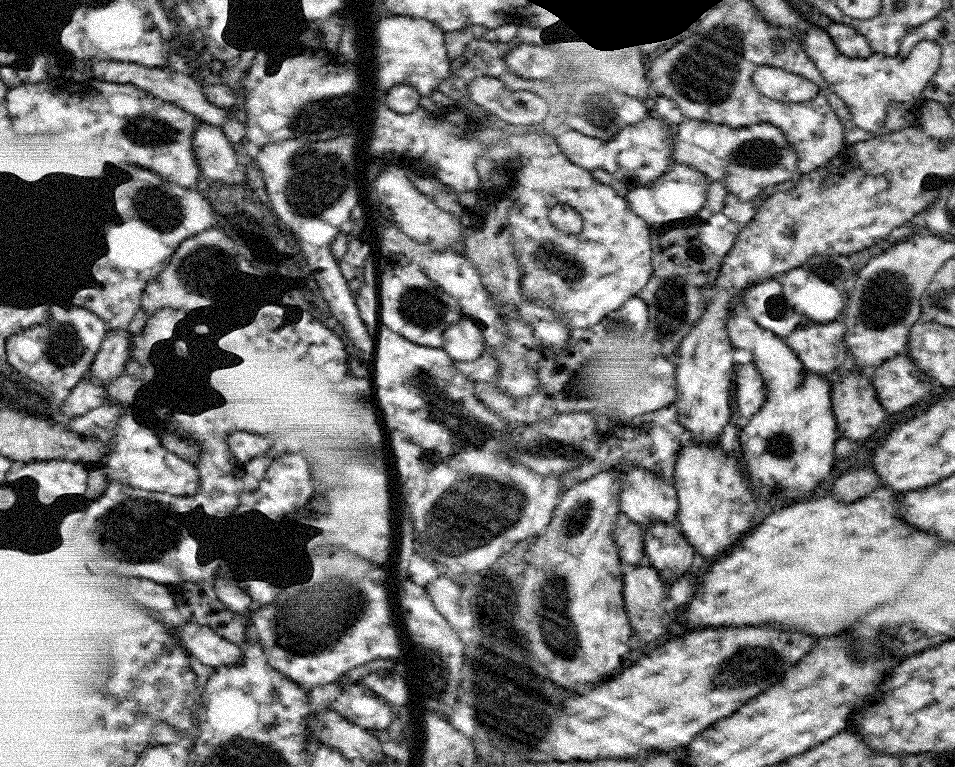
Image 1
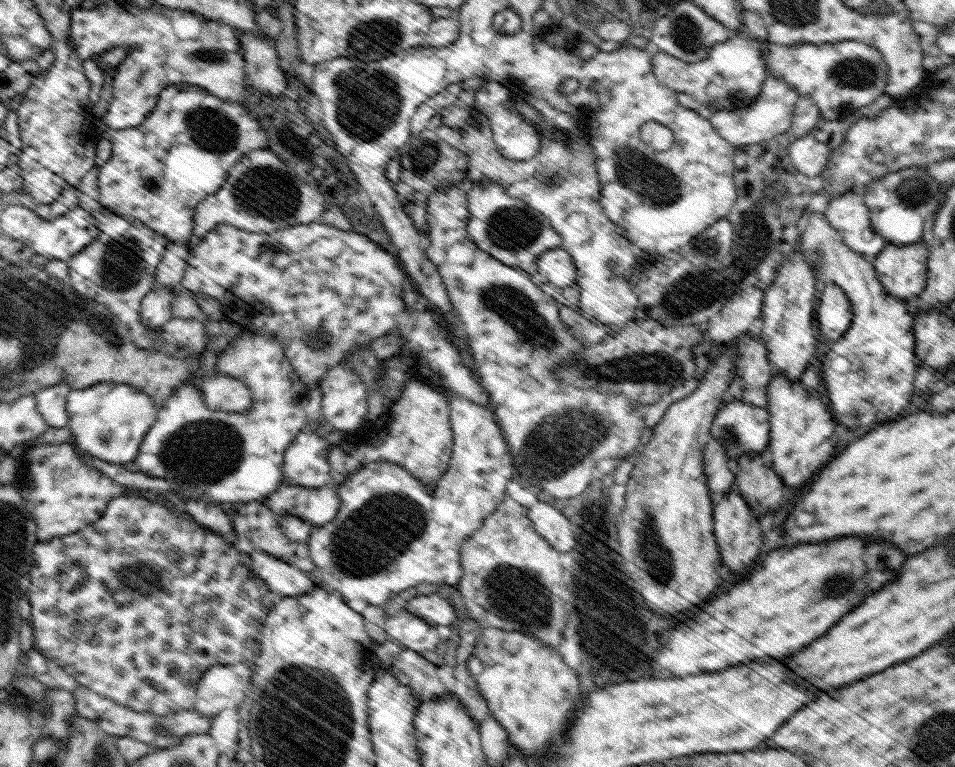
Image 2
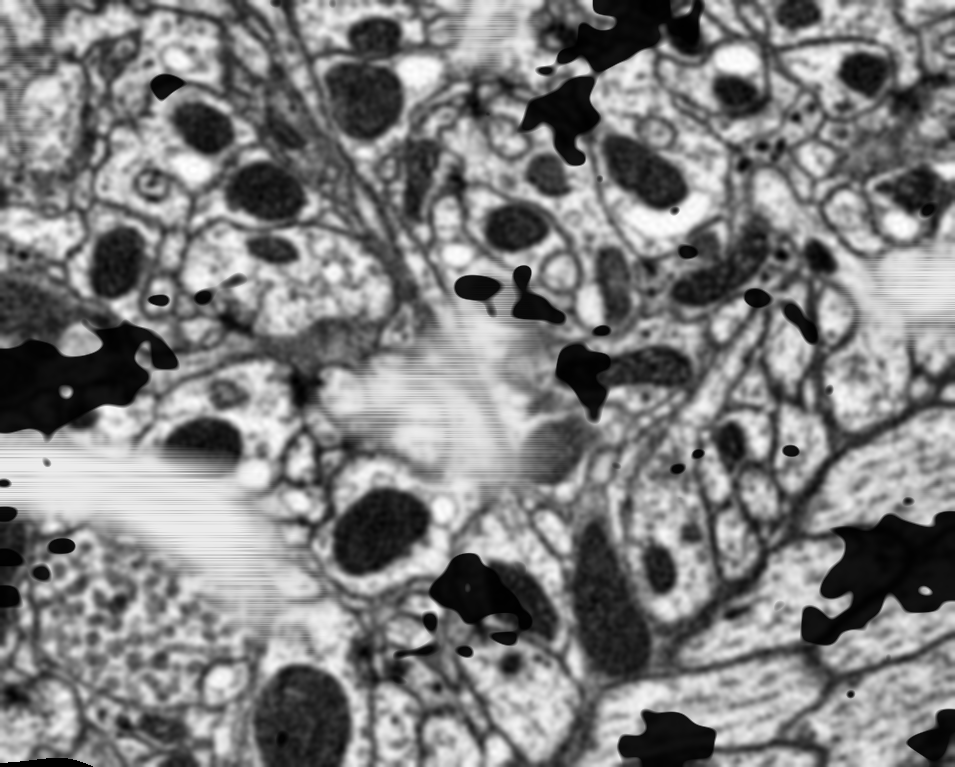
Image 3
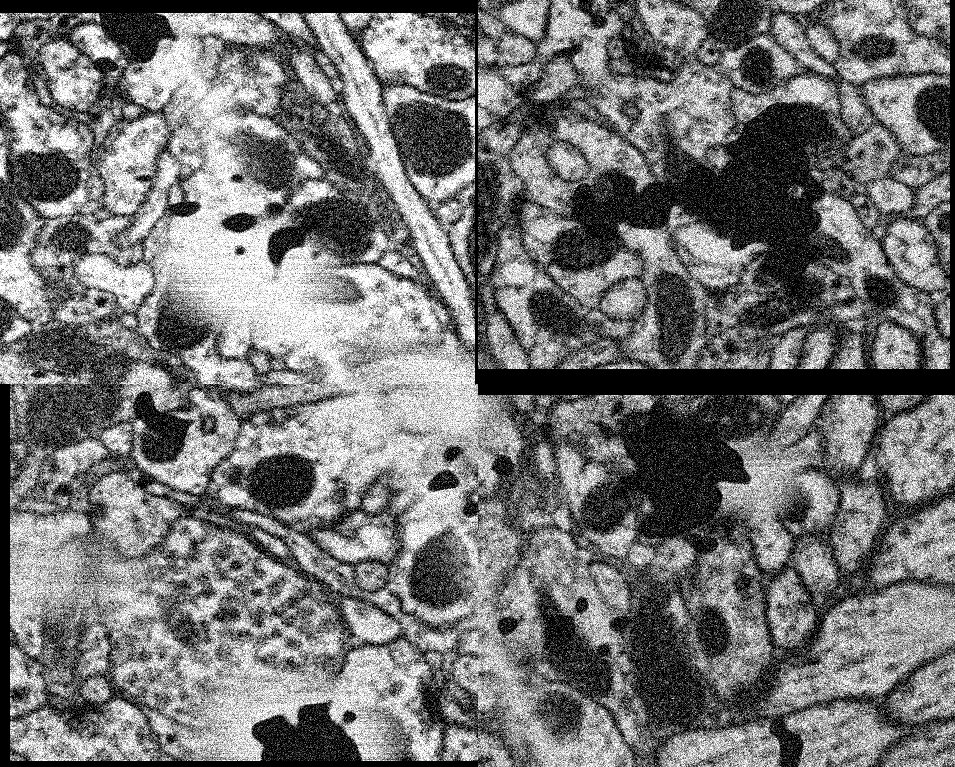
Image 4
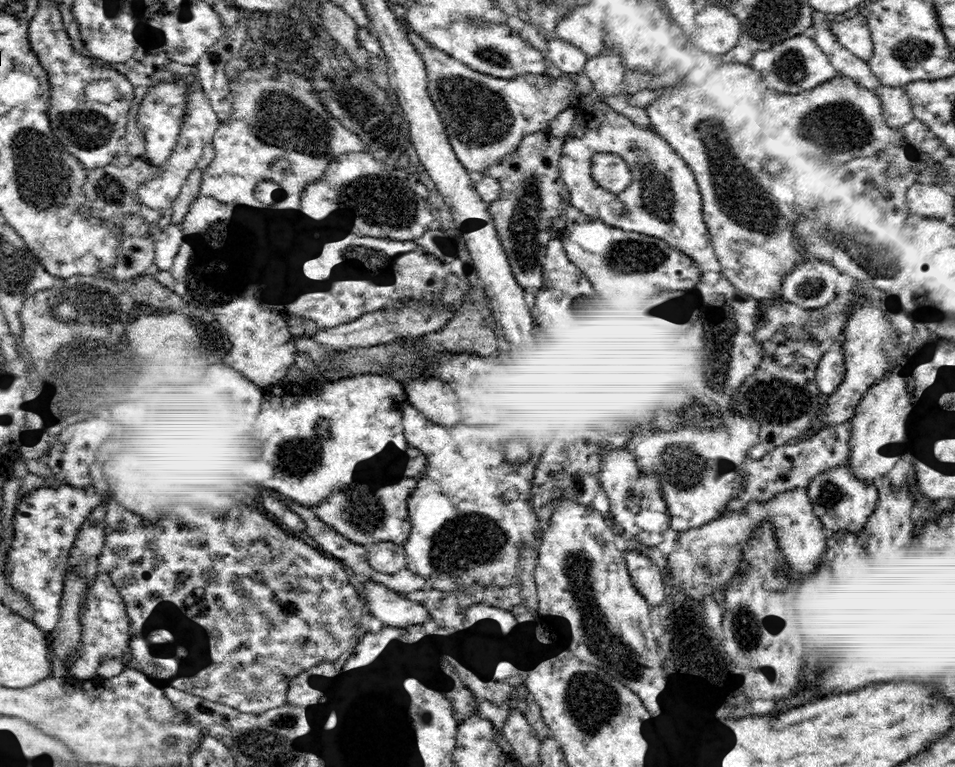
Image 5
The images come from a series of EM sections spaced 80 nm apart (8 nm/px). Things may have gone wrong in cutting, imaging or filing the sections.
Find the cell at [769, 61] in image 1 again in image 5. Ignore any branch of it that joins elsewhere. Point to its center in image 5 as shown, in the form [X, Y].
[909, 46]

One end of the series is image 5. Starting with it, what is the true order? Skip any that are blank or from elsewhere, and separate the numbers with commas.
5, 4, 3, 2, 1

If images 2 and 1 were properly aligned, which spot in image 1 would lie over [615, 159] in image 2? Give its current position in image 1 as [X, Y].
[525, 238]

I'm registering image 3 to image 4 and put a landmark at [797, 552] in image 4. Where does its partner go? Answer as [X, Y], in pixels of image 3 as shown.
[739, 495]

